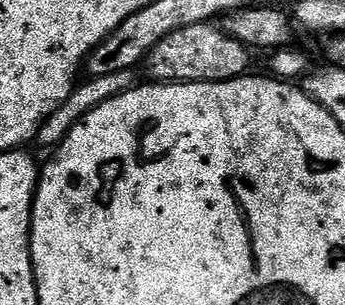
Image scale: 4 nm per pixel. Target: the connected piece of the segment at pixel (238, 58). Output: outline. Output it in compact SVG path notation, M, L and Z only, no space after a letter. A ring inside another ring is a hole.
M201 23L168 33L146 56L144 67L150 70L149 78L160 83L219 83L247 74L251 70L250 55L247 47L224 34L221 26Z

